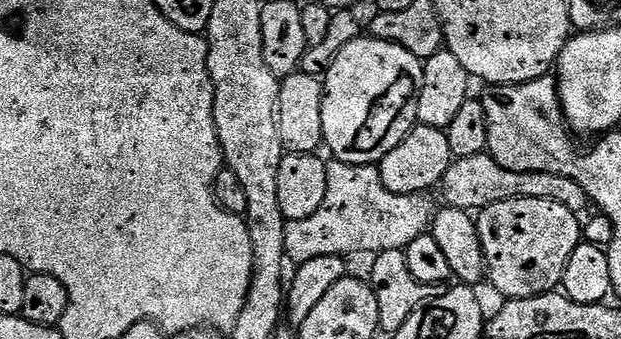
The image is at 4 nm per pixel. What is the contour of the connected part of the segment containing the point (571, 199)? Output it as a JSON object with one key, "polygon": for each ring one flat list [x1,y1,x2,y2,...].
{"polygon":[[487,151,479,155,456,158,437,186,437,192,438,202,442,206,472,213,513,198,550,199,551,202,563,203,563,207,578,215,584,214,583,211,591,205,587,193,575,180,551,172,507,171,499,167]]}

